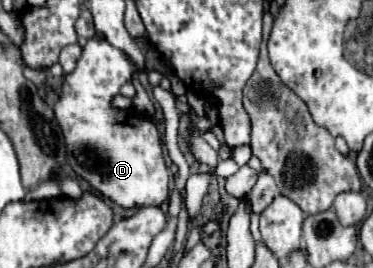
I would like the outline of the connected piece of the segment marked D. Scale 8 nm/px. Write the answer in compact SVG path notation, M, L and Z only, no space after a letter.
M101 34L91 38L79 58L77 68L65 76L61 98L55 102L55 118L65 136L67 164L81 176L93 190L99 190L103 198L113 200L121 208L141 208L141 206L161 206L169 198L169 168L163 158L163 144L159 128L151 118L131 114L113 106L113 98L119 88L131 79L133 64L119 48L113 48Z

